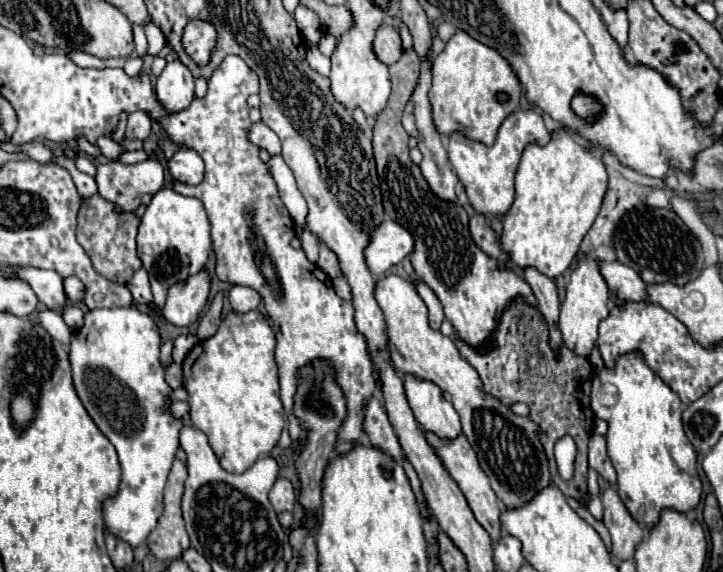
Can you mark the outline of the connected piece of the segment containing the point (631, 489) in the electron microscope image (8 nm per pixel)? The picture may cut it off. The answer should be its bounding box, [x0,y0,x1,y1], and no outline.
[590,354,700,528]

